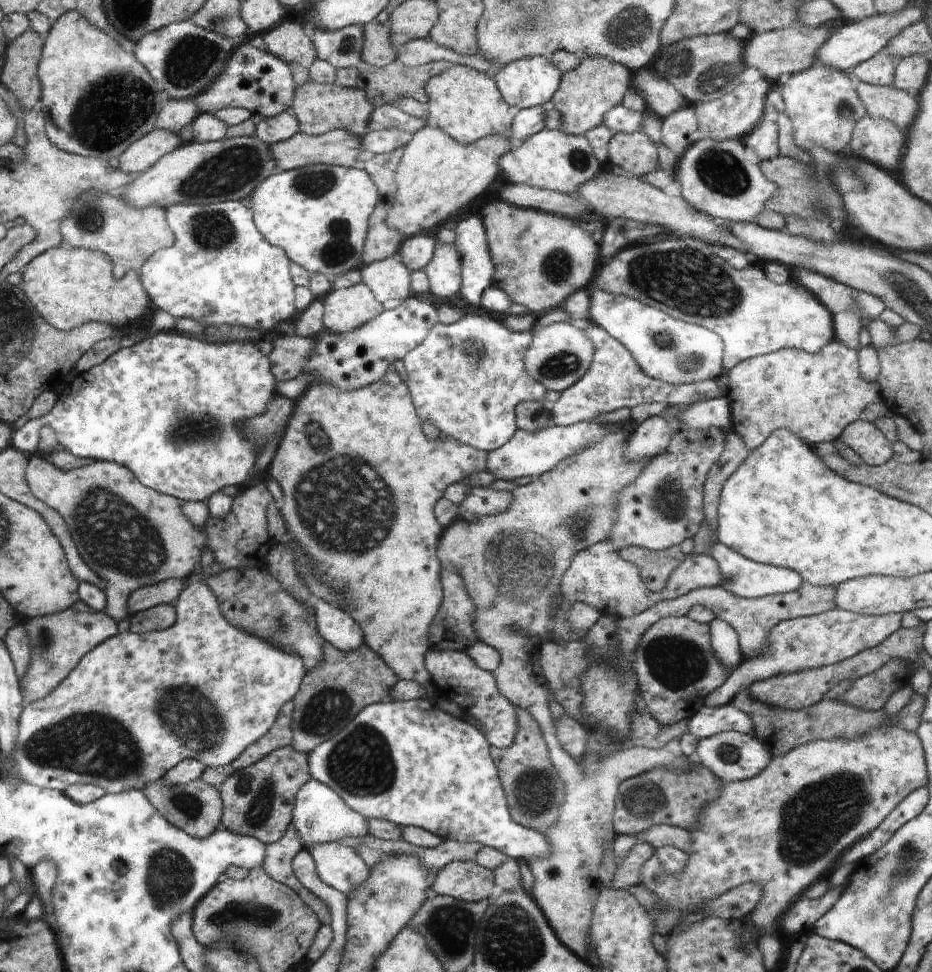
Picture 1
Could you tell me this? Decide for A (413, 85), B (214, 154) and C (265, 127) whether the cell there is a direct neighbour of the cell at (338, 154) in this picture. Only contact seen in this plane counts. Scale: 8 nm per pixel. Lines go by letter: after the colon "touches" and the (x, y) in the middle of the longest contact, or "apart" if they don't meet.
A: apart
B: touches (274, 159)
C: touches (285, 139)

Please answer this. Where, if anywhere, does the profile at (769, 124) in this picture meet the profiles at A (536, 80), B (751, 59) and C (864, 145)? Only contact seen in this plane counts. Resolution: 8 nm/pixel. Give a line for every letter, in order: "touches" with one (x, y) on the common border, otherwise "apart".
A: apart
B: apart
C: apart

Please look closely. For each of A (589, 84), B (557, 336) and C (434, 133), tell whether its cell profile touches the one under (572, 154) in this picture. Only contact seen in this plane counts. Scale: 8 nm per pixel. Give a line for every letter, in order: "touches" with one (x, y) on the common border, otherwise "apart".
A: touches (571, 134)
B: apart
C: touches (498, 161)

